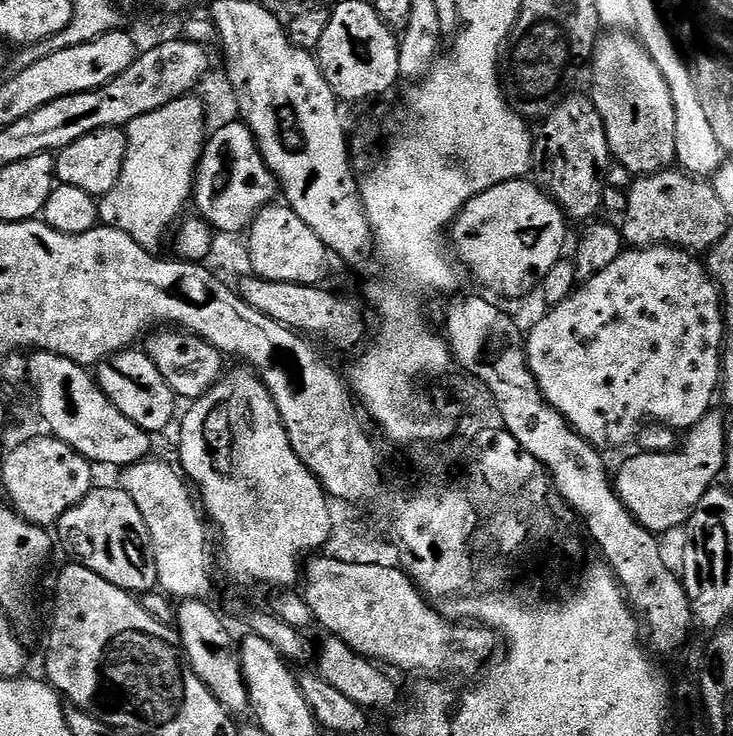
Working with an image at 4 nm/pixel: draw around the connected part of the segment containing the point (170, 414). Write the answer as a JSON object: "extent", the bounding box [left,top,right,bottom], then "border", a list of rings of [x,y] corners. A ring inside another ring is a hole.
{"extent":[94,350,178,434],"border":[[[143,350],[115,352],[113,356],[100,361],[94,375],[106,398],[110,398],[110,402],[114,402],[114,406],[118,406],[118,410],[122,410],[126,418],[130,418],[130,422],[142,426],[142,430],[149,434],[157,434],[156,432],[162,431],[172,419],[173,421],[177,419],[178,397],[166,382],[166,378],[162,378],[158,366],[154,366],[147,352]]]}

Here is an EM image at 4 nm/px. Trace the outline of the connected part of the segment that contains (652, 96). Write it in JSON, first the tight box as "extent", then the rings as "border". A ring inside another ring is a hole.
{"extent":[590,30,676,177],"border":[[[608,30],[597,39],[592,52],[590,73],[592,90],[590,97],[605,124],[609,150],[615,163],[620,163],[628,172],[636,172],[637,177],[650,176],[653,172],[671,169],[676,164],[676,143],[674,142],[674,98],[670,98],[670,86],[662,78],[662,70],[654,66],[652,55],[635,35],[627,32]]]}

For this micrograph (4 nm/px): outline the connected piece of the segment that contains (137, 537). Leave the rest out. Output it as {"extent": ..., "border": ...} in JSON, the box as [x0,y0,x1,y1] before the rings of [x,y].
{"extent":[58,486,158,594],"border":[[[120,486],[93,487],[78,506],[62,514],[58,531],[65,546],[76,555],[73,557],[94,570],[94,574],[106,578],[106,582],[133,594],[150,592],[157,587],[158,567],[150,530],[133,498]]]}

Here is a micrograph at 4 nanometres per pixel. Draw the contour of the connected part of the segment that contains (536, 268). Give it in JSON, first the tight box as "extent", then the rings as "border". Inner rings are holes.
{"extent":[450,178,568,296],"border":[[[517,178],[502,182],[466,202],[450,225],[450,240],[460,247],[463,267],[472,271],[478,283],[504,296],[524,296],[527,292],[535,293],[540,281],[565,255],[564,239],[568,236],[568,225],[565,212],[546,192],[541,191],[531,179]]]}

